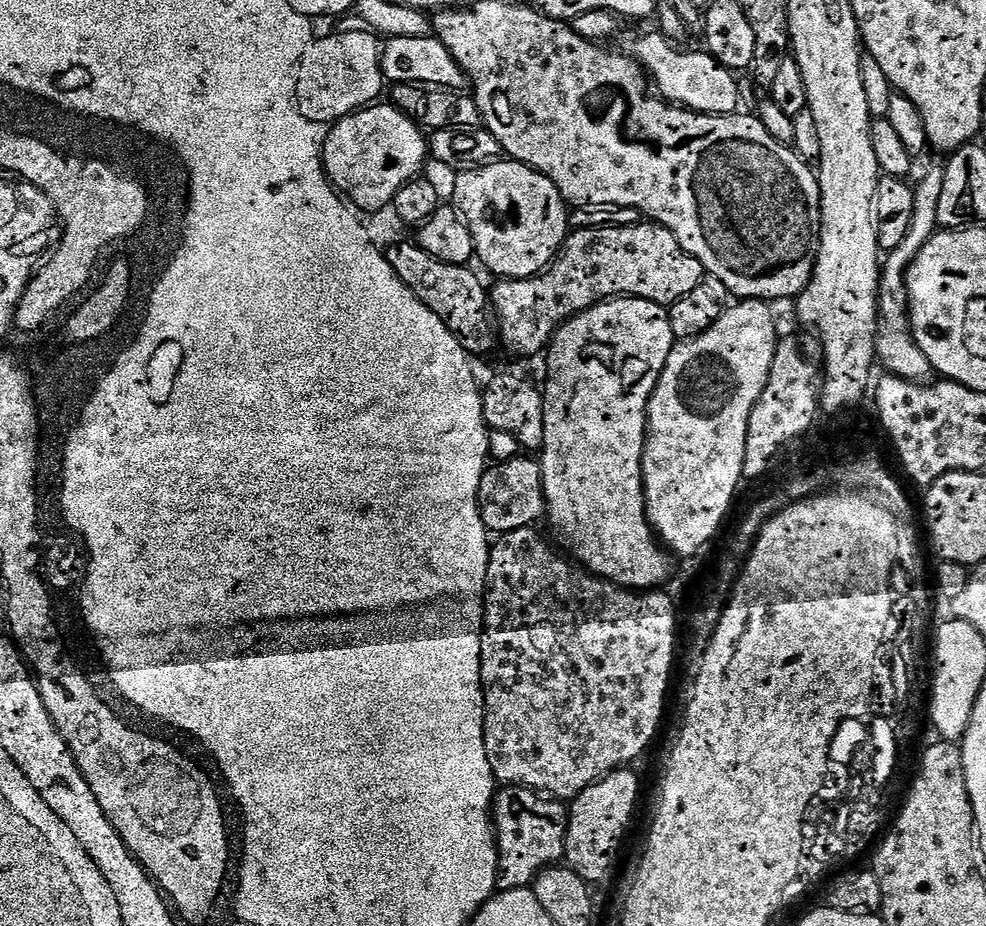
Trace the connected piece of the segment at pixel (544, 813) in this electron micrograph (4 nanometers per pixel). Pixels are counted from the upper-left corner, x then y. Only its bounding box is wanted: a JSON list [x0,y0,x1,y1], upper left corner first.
[490,786,568,892]

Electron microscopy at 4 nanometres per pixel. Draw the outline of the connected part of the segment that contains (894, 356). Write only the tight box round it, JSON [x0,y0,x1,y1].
[876,168,945,382]

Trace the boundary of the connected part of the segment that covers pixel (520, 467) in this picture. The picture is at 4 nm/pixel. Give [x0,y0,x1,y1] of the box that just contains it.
[478,459,545,534]

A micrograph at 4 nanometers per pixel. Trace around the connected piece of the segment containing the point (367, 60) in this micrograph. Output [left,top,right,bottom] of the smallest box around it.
[296,31,386,126]

